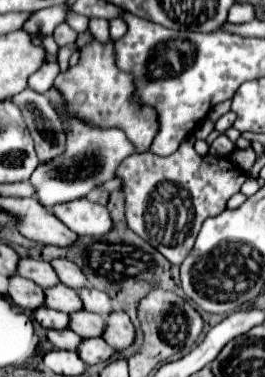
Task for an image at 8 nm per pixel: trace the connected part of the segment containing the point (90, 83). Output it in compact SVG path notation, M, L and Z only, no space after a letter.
M92 41L82 51L82 57L78 65L70 67L66 73L60 73L56 77L56 87L64 93L68 99L70 109L78 113L78 117L94 123L94 125L118 125L120 129L126 129L126 135L134 145L138 145L138 151L148 151L150 141L154 139L154 133L158 131L158 123L154 117L154 109L142 109L138 107L130 95L134 91L134 83L130 81L130 73L122 73L114 65L114 49L112 41L102 45L98 41Z

